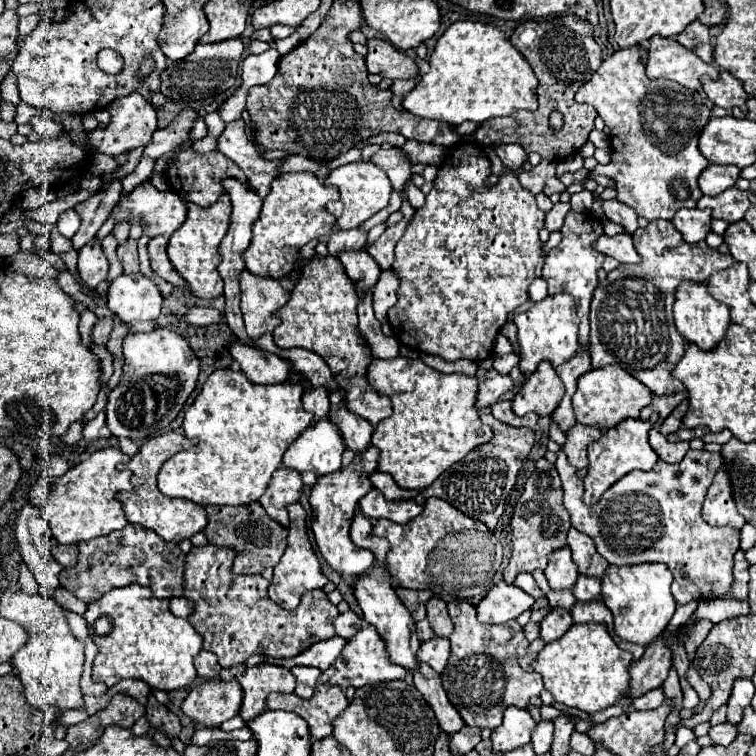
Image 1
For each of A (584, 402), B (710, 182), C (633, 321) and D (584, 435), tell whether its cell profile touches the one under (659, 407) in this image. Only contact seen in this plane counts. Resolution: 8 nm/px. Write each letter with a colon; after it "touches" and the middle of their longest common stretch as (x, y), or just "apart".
A: touches (645, 406)
B: apart
C: touches (669, 394)
D: apart

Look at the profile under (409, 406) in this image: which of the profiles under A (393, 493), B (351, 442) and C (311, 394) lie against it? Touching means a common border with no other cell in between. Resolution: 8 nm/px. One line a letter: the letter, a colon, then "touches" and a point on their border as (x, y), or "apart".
A: touches (392, 478)
B: touches (371, 435)
C: apart

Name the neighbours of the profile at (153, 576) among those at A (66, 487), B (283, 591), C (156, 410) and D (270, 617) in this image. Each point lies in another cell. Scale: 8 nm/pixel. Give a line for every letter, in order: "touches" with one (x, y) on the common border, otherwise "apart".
A: touches (103, 535)
B: apart
C: apart
D: touches (183, 575)

